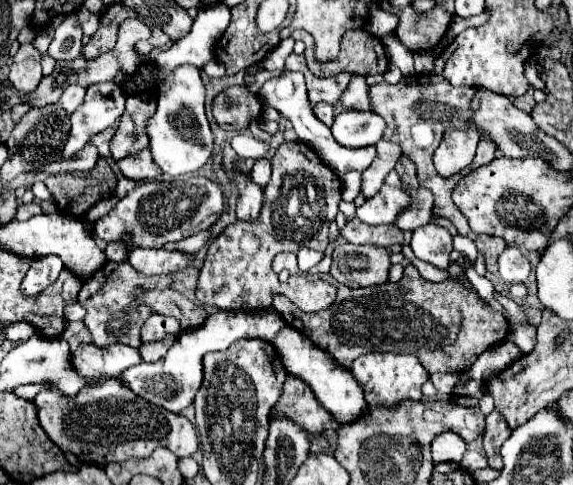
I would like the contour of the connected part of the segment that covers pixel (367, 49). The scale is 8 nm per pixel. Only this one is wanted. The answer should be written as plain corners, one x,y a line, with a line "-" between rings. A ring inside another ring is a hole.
295,30
293,36
305,42
305,60
309,70
315,76
335,76
341,72
351,72
351,74
359,74
359,76
377,76
383,74
389,68
389,58
385,52
385,46
379,38
367,34
365,30
351,30
347,32
347,36
343,36
341,40
341,52
339,56
331,62
331,64
319,64
315,60
315,52
313,52
313,40
311,34
307,32
299,32

